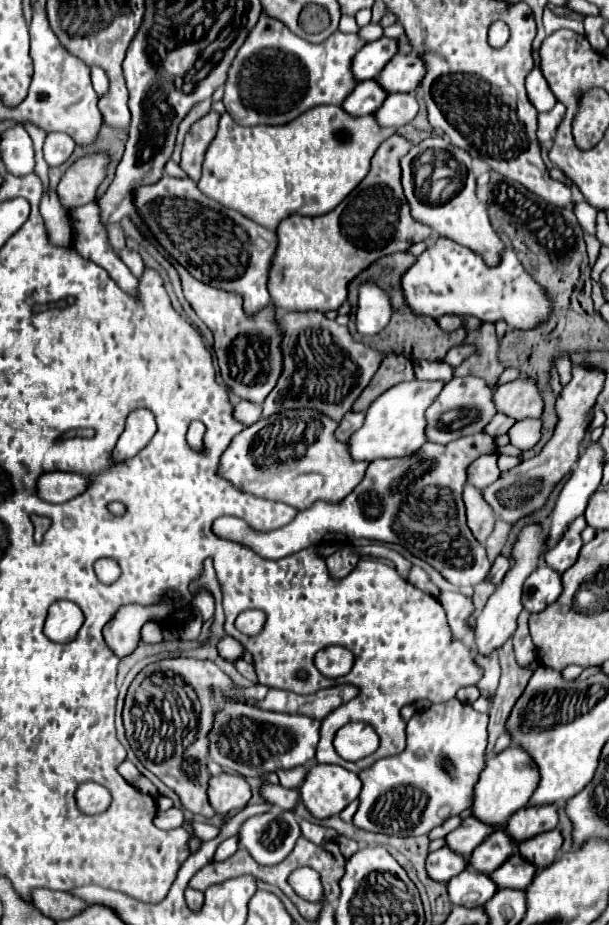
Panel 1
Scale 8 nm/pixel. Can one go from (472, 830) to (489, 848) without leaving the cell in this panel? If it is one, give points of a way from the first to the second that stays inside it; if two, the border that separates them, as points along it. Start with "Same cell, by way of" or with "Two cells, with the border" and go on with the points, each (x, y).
Two cells, with the border (467, 860), (472, 851), (496, 829)

